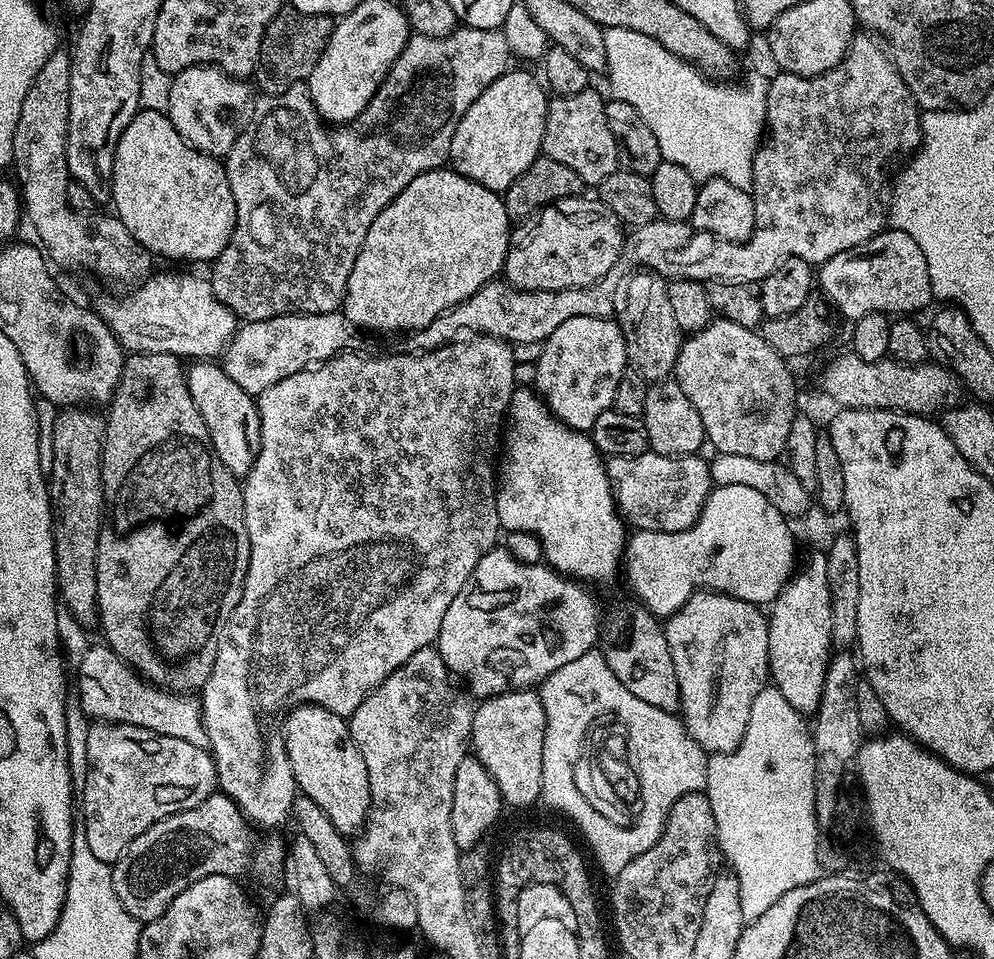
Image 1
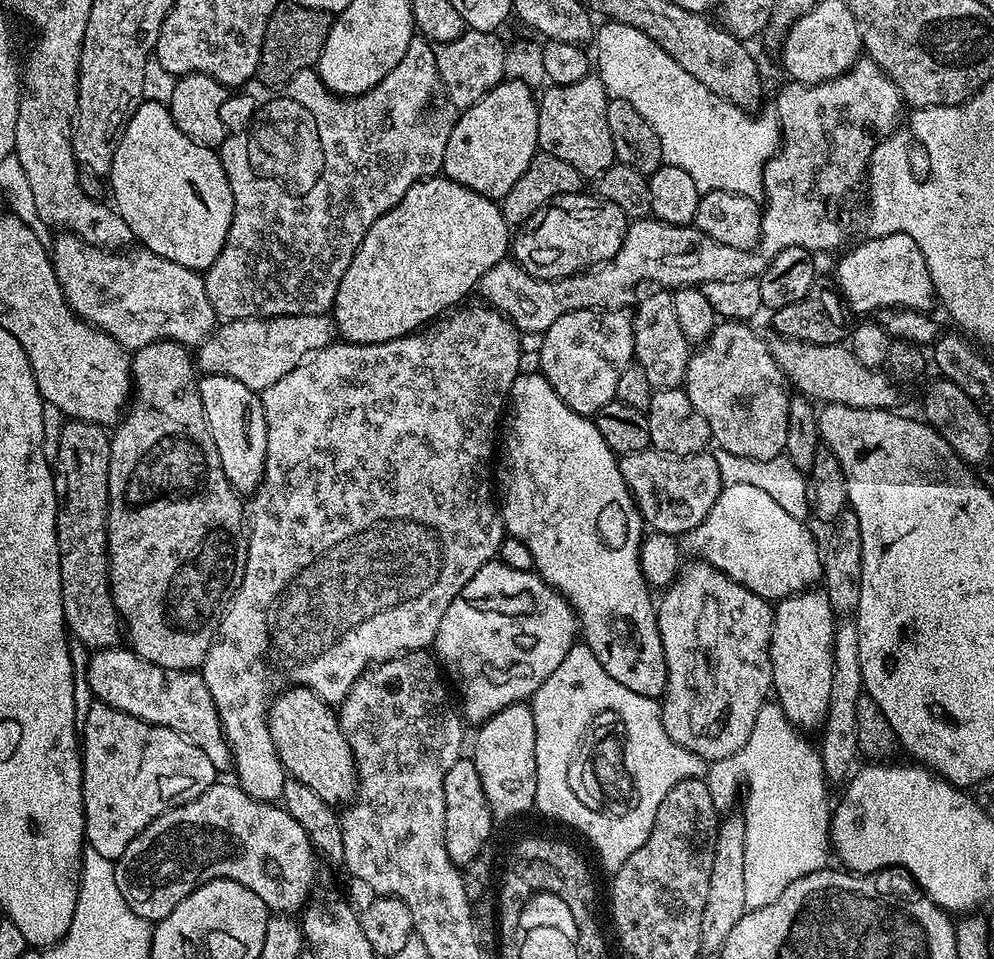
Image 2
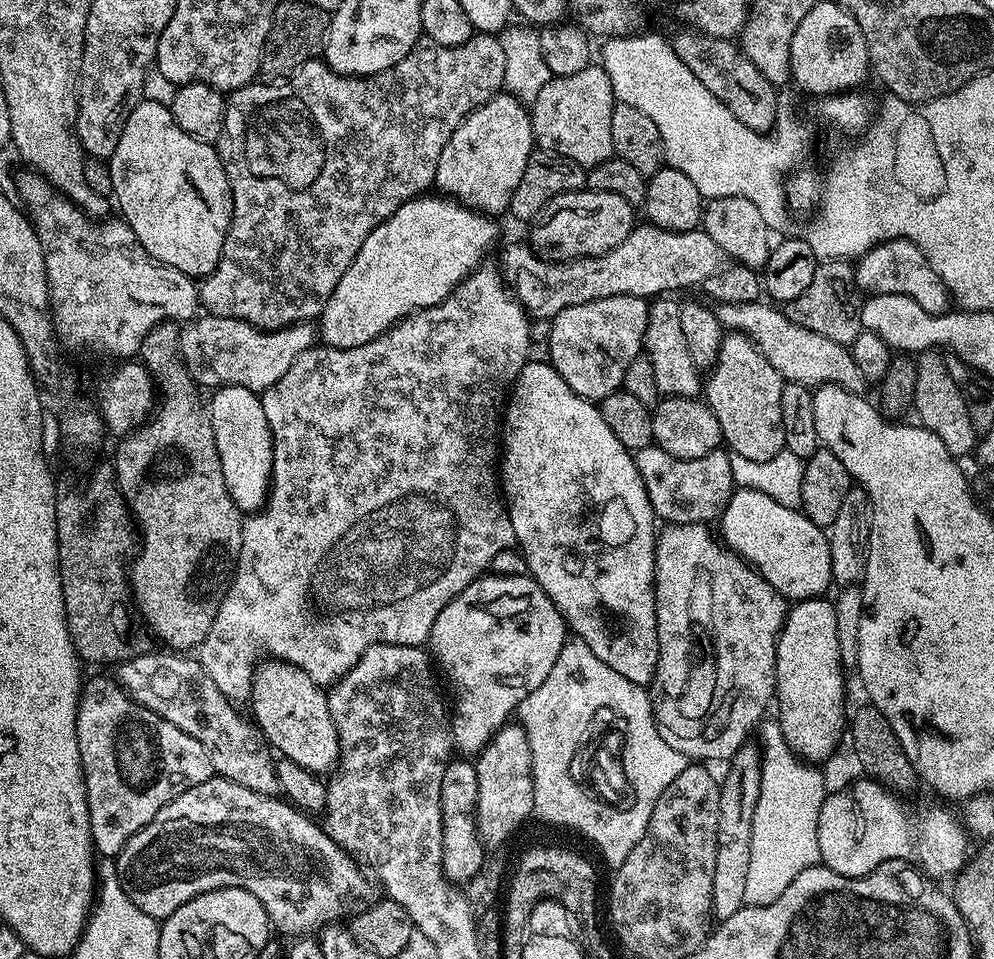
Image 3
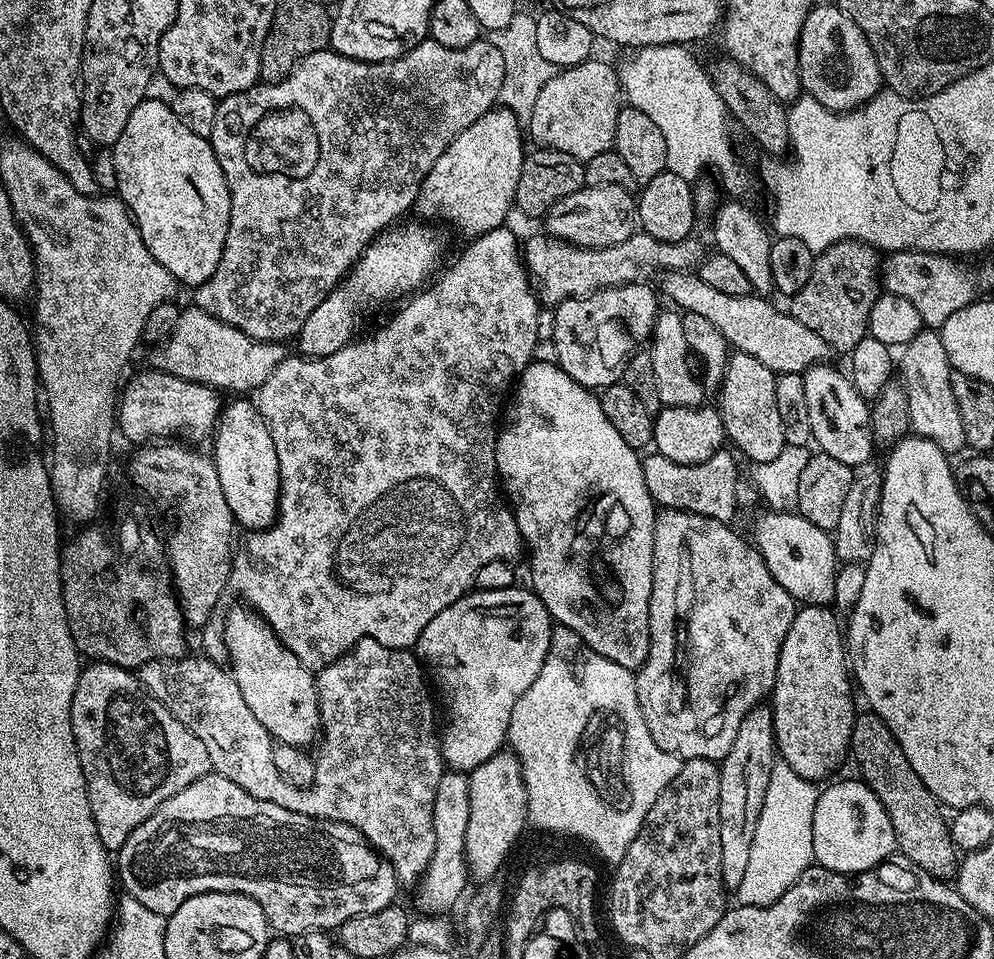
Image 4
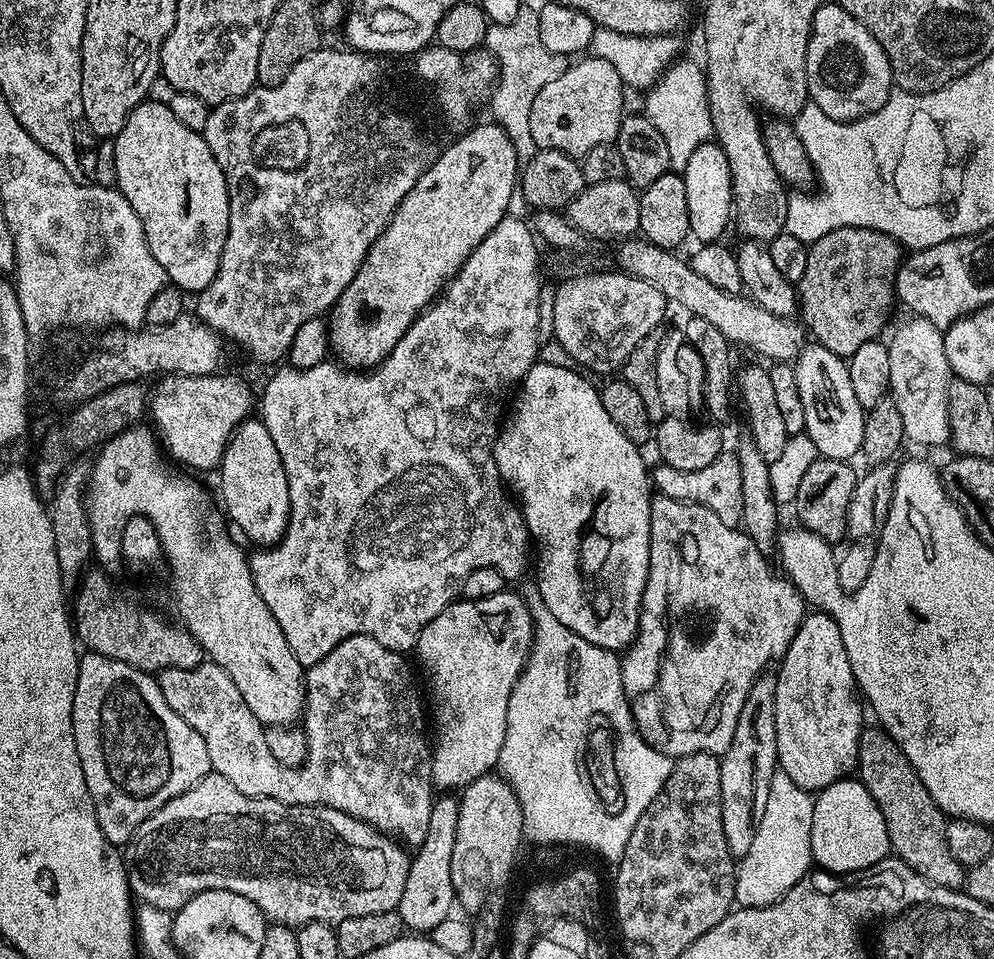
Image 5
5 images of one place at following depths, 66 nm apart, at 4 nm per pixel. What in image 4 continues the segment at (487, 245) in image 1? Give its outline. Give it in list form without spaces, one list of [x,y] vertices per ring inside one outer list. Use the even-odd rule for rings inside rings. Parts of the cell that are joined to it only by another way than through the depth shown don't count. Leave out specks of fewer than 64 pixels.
[[[400,222],[384,229],[369,244],[368,249],[357,258],[356,265],[336,285],[336,289],[310,313],[310,318],[306,318],[298,337],[299,355],[325,356],[342,350],[353,343],[357,335],[355,334],[356,312],[372,312],[387,300],[396,300],[404,295],[407,297],[423,289],[429,277],[441,267],[440,259],[444,256],[444,236],[436,229],[439,227],[428,222],[404,223]]]

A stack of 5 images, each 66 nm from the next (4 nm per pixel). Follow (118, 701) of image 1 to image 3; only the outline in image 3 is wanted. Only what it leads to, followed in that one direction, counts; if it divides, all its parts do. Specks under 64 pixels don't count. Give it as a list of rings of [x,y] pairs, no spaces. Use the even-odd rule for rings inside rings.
[[[149,650],[143,652],[141,656],[119,661],[117,668],[120,669],[114,673],[114,676],[120,687],[128,693],[135,704],[141,704],[146,710],[166,718],[166,722],[174,722],[174,726],[178,726],[178,730],[190,734],[190,738],[198,738],[198,742],[202,742],[202,746],[206,746],[206,754],[210,754],[212,771],[215,775],[238,782],[263,796],[276,796],[280,792],[280,783],[276,777],[274,756],[267,747],[260,748],[262,740],[257,729],[249,723],[246,716],[246,721],[244,721],[243,714],[236,709],[239,707],[233,701],[228,700],[226,694],[222,694],[218,690],[218,686],[214,686],[214,678],[210,678],[210,674],[206,674],[199,659],[192,657],[191,660],[191,655],[177,654],[172,650],[159,651]]]

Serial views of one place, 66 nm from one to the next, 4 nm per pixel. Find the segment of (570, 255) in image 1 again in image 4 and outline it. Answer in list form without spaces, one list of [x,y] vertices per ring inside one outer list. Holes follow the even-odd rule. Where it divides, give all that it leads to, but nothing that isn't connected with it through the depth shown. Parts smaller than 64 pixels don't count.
[[[594,185],[579,188],[574,194],[554,202],[554,206],[543,217],[543,231],[549,237],[562,240],[567,244],[577,244],[580,248],[605,248],[626,242],[637,231],[637,197],[622,185]]]

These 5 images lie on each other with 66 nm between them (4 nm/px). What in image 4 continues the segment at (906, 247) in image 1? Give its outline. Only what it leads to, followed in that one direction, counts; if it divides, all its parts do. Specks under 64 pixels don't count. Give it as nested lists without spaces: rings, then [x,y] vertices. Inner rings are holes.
[[[890,252],[883,257],[882,260],[882,288],[884,292],[893,292],[902,298],[906,298],[906,302],[911,302],[914,310],[918,310],[918,314],[923,318],[925,325],[929,329],[939,329],[940,325],[946,322],[946,318],[950,318],[950,314],[954,314],[954,310],[962,310],[962,306],[972,303],[977,299],[976,280],[963,268],[951,255],[941,254],[938,252]]]

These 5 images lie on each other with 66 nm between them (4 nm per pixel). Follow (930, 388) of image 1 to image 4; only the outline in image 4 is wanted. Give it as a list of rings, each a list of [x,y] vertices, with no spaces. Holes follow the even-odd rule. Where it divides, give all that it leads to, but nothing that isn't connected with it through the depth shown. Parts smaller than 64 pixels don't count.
[[[695,271],[663,273],[664,292],[673,300],[675,307],[681,313],[702,314],[712,325],[722,333],[729,345],[737,352],[750,354],[750,358],[758,358],[762,366],[771,372],[783,374],[785,372],[805,373],[817,364],[827,361],[830,355],[828,343],[814,330],[806,330],[798,318],[792,316],[791,311],[775,308],[774,305],[760,294],[735,296],[722,294],[715,286],[702,282],[702,278]]]

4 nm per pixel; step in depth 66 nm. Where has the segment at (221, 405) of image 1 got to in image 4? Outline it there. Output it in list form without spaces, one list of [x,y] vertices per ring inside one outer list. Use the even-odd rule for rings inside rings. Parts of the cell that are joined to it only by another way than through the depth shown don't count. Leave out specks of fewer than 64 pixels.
[[[232,398],[223,405],[220,422],[216,425],[214,459],[218,470],[218,482],[222,482],[222,494],[226,494],[226,506],[230,506],[233,521],[244,530],[268,528],[275,522],[280,510],[280,475],[278,474],[278,450],[274,450],[274,438],[262,418],[259,407],[248,398]]]

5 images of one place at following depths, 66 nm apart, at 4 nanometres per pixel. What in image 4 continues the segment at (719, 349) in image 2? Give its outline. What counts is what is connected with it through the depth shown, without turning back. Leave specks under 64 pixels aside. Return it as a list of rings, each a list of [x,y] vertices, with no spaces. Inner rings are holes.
[[[733,351],[728,357],[724,381],[718,393],[718,411],[724,423],[725,437],[741,457],[752,460],[753,465],[765,464],[778,458],[786,447],[782,434],[782,417],[778,415],[778,398],[774,395],[777,373],[771,372],[758,358]]]

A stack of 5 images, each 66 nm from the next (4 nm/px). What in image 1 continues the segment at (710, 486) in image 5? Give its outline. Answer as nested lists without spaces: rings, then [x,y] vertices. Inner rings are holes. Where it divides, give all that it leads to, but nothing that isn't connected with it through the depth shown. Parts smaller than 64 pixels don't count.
[[[651,450],[637,456],[607,457],[608,480],[620,515],[633,529],[642,532],[681,532],[694,526],[714,487],[710,463],[702,457],[663,456]]]

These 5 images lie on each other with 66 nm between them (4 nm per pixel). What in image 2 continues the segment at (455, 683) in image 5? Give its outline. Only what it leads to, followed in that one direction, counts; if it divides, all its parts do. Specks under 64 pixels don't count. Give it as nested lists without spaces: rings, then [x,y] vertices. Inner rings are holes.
[[[495,559],[486,566],[482,566],[482,570],[478,570],[478,574],[474,574],[474,578],[470,578],[470,582],[466,582],[466,586],[462,586],[458,598],[454,598],[454,602],[450,602],[450,606],[446,606],[446,614],[442,614],[442,622],[438,622],[434,655],[441,669],[449,677],[452,675],[454,679],[460,680],[460,696],[458,692],[458,700],[462,705],[462,715],[465,721],[469,725],[479,726],[485,724],[494,714],[498,714],[498,710],[502,710],[511,704],[527,701],[538,690],[538,686],[542,686],[542,682],[546,682],[546,678],[550,678],[550,674],[554,674],[554,670],[558,670],[558,666],[562,663],[562,658],[566,658],[566,654],[570,654],[570,650],[577,642],[578,621],[576,611],[568,605],[568,600],[565,596],[556,591],[555,588],[551,588],[541,576],[536,575],[535,571],[510,570],[510,566],[501,564],[499,559]]]

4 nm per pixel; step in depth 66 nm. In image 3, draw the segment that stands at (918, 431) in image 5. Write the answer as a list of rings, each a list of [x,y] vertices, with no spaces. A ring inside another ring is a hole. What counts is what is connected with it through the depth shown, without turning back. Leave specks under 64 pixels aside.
[[[924,354],[916,360],[918,376],[914,386],[914,405],[915,419],[920,427],[928,428],[938,438],[942,438],[942,446],[950,450],[950,454],[957,458],[963,458],[977,451],[978,433],[974,422],[970,422],[970,410],[950,374],[946,370],[944,360],[936,357],[936,354]]]

